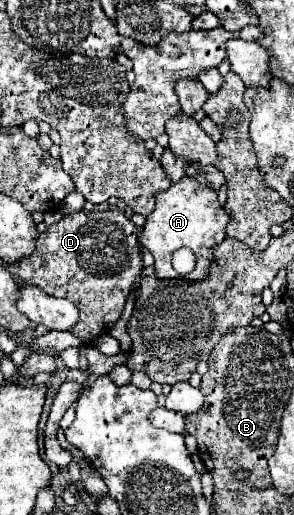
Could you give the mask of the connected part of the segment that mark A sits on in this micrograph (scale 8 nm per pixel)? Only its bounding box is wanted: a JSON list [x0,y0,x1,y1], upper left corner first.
[140,177,230,281]

